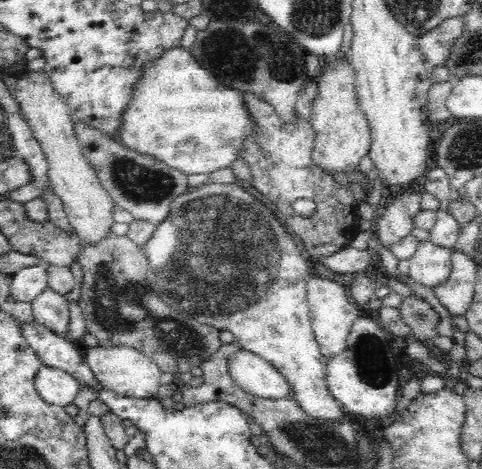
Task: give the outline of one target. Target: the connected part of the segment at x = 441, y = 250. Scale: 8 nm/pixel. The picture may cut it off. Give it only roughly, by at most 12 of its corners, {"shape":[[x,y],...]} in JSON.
{"shape":[[430,239],[409,258],[409,275],[434,289],[452,273],[453,249]]}

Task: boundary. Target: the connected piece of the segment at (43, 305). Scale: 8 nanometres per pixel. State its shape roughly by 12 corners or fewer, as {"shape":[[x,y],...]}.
{"shape":[[44,288],[31,302],[37,322],[70,341],[70,307]]}

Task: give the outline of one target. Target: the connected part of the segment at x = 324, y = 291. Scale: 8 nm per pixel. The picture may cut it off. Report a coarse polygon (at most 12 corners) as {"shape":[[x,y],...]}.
{"shape":[[311,276],[307,301],[323,358],[344,352],[358,317],[344,288]]}

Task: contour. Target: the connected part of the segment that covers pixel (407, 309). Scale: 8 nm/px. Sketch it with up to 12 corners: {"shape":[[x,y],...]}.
{"shape":[[412,295],[397,309],[413,337],[439,336],[441,318],[432,304]]}

